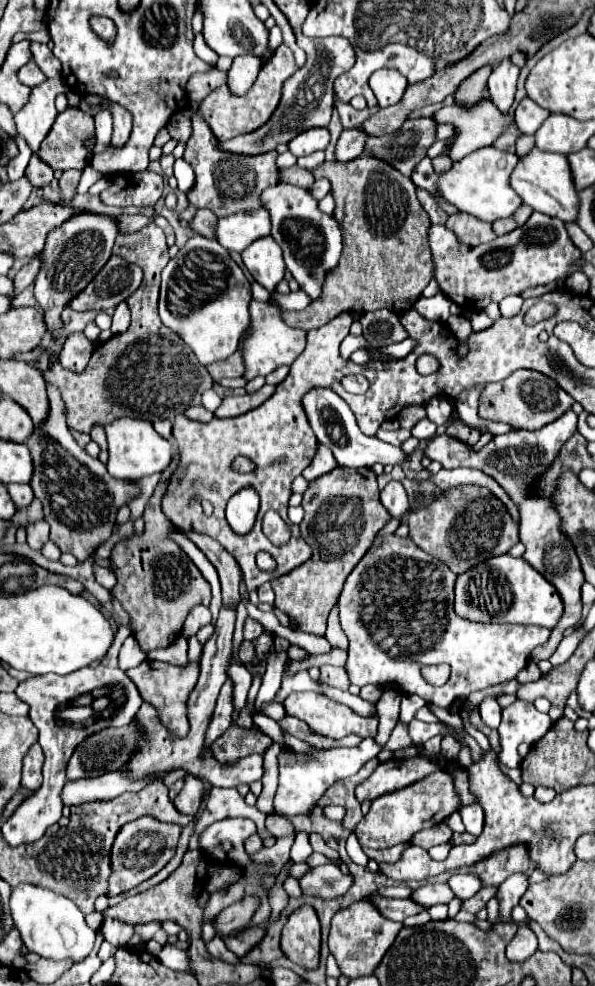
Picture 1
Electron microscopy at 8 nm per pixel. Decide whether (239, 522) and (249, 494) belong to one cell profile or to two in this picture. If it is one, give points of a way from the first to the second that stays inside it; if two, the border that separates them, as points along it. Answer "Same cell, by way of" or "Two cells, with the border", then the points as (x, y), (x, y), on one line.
Same cell, by way of (243, 509)

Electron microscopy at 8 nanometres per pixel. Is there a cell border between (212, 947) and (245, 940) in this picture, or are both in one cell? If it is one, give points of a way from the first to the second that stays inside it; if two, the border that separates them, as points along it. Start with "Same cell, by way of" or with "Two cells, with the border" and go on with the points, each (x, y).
Two cells, with the border (223, 937), (223, 940), (225, 941), (227, 948), (229, 948), (231, 952), (234, 952), (241, 960)

